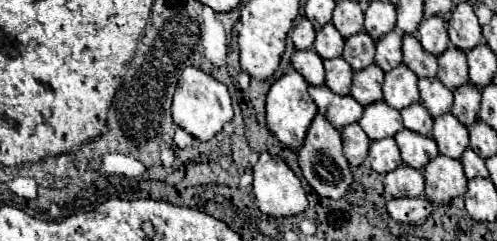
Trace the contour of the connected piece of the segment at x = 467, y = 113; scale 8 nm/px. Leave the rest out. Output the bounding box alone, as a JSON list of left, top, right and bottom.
[452,84,480,126]

